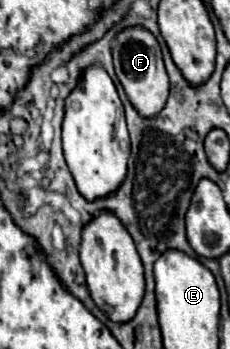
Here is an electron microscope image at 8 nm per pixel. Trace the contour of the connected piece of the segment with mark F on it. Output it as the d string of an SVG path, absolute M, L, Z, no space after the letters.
M141 26L125 28L123 32L119 32L119 36L115 38L115 44L111 44L111 48L113 48L115 74L123 86L129 102L133 104L133 108L143 118L157 116L169 98L169 78L167 78L167 72L163 66L159 44L153 38L153 34Z

